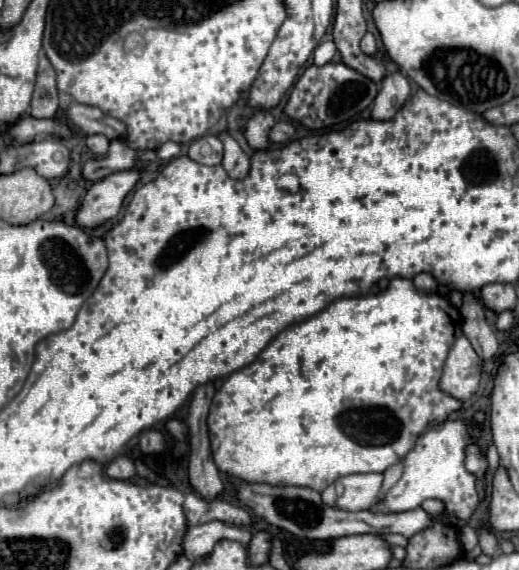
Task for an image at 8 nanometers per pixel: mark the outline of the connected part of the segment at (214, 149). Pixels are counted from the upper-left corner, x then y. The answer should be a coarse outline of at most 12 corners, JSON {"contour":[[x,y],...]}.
{"contour":[[203,135],[189,145],[187,155],[201,165],[223,161],[223,143]]}

